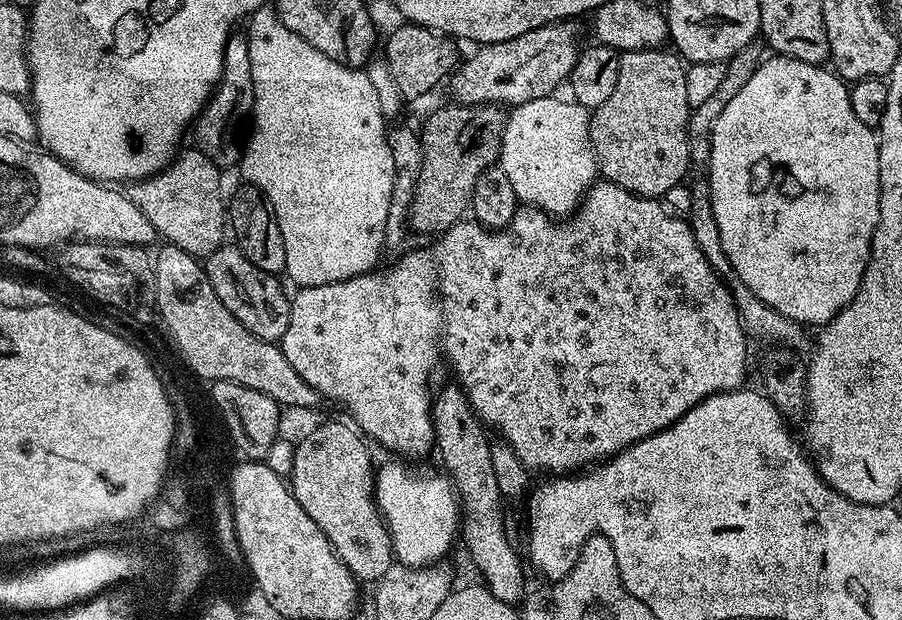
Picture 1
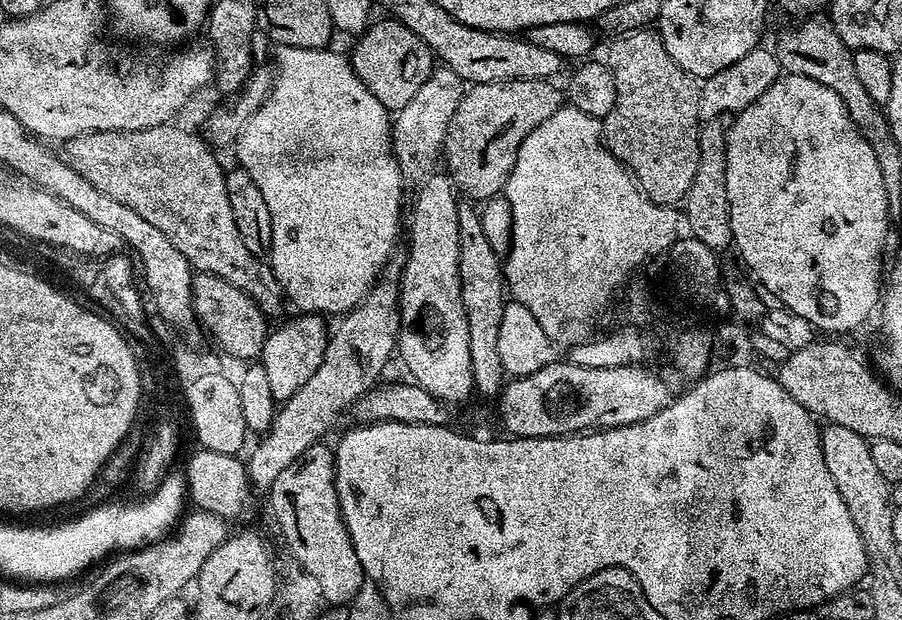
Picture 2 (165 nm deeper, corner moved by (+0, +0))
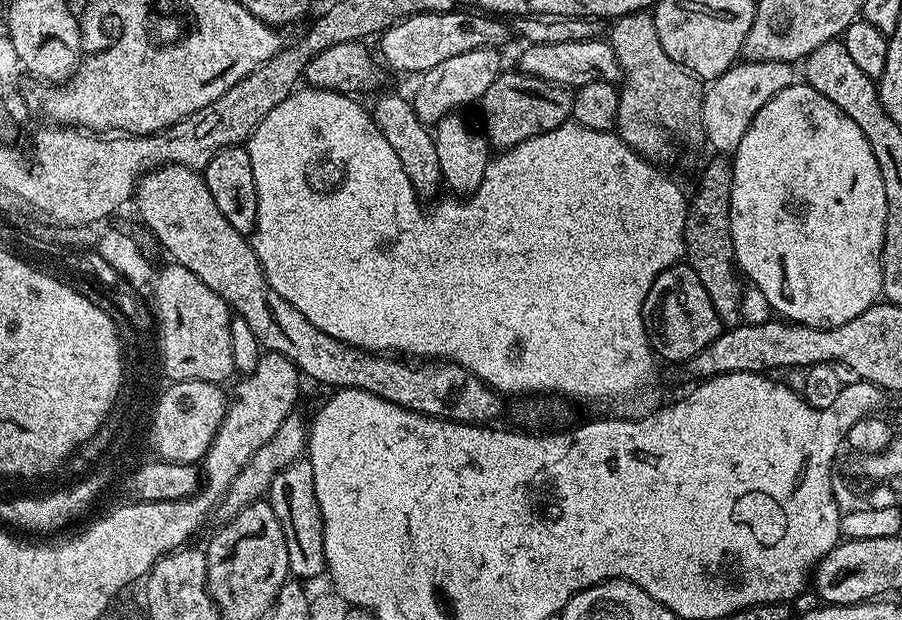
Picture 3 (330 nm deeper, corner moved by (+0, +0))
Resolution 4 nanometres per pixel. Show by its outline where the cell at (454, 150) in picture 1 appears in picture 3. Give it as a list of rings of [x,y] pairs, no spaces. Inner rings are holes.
[[[519,70],[501,71],[478,101],[478,108],[484,111],[482,131],[493,149],[513,148],[538,134],[569,123],[572,115],[573,95],[573,89],[566,88],[563,84],[546,82],[542,78],[528,76]]]

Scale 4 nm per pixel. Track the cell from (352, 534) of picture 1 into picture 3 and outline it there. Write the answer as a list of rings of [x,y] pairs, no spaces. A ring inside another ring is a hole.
[[[301,458],[281,470],[269,488],[266,500],[272,505],[273,512],[281,523],[282,534],[285,535],[291,575],[304,582],[315,576],[325,575],[324,523],[318,498],[314,494],[312,463],[306,458]]]

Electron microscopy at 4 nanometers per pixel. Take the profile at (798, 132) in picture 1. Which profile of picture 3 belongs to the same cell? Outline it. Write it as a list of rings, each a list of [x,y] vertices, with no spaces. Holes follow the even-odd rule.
[[[793,82],[786,90],[782,90],[774,98],[770,98],[770,102],[766,102],[766,106],[762,106],[762,110],[758,110],[754,122],[750,122],[750,130],[746,130],[746,138],[742,138],[742,142],[736,148],[731,161],[732,201],[730,202],[730,234],[734,242],[736,262],[739,271],[745,277],[748,275],[752,279],[753,286],[764,295],[765,302],[776,311],[773,313],[777,317],[783,318],[793,324],[804,324],[808,328],[837,328],[842,326],[842,322],[850,322],[850,318],[858,318],[858,314],[862,314],[868,307],[881,299],[884,290],[884,275],[880,265],[880,256],[884,253],[884,231],[886,230],[886,186],[882,186],[882,170],[878,170],[878,162],[874,158],[874,150],[870,150],[870,142],[866,142],[866,134],[862,134],[862,130],[858,130],[857,124],[854,123],[854,118],[846,118],[846,114],[842,114],[842,110],[838,110],[838,106],[834,106],[834,102],[830,102],[830,98],[818,94],[818,90],[814,90],[809,84]]]

